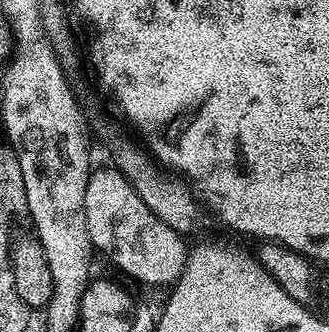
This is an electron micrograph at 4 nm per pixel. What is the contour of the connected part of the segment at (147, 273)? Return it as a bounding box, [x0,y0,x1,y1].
[84,167,188,286]

